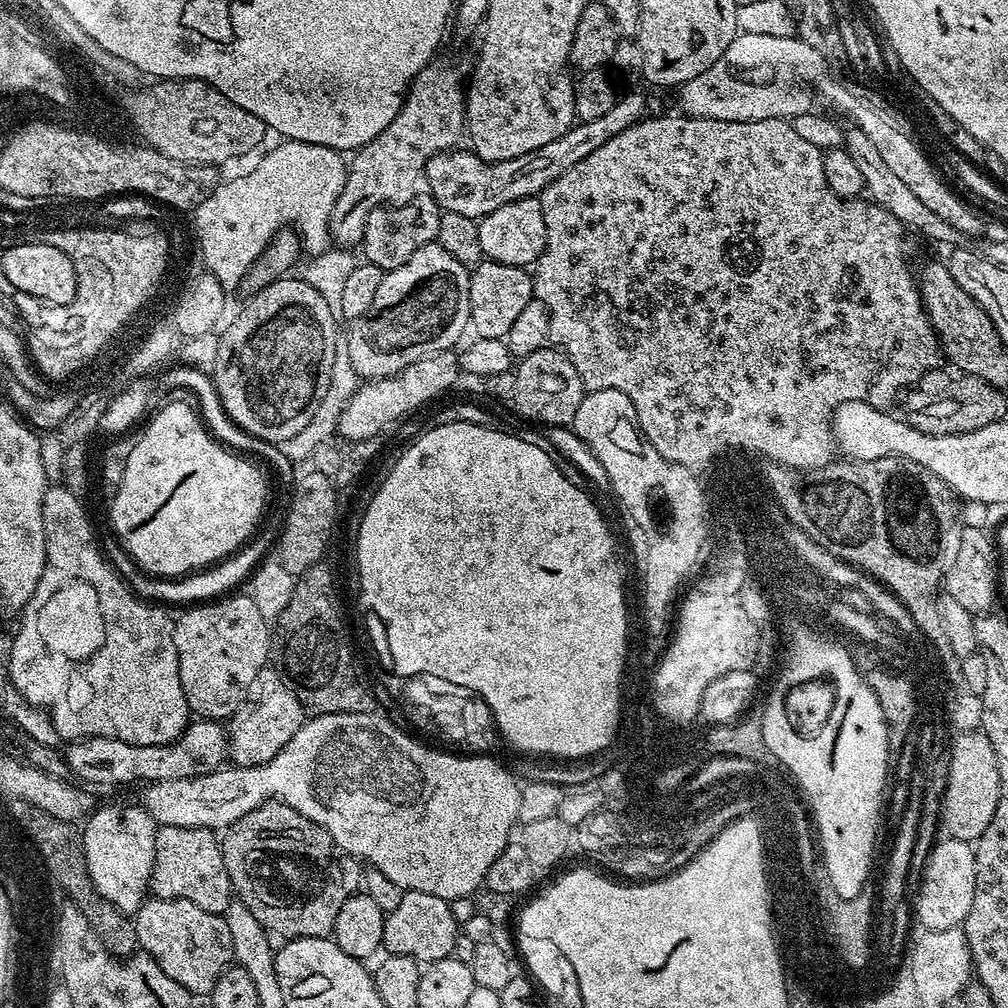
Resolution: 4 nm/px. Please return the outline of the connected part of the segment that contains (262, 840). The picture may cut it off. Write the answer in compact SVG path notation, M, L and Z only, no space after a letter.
M269 800L250 810L250 814L238 818L238 822L229 828L223 829L220 849L238 900L254 914L265 933L276 938L284 936L280 938L285 941L331 937L334 922L338 922L338 910L342 910L342 902L357 895L362 884L361 865L347 852L343 852L334 838L322 830L322 826L310 822L298 814L298 810L286 806L281 800Z

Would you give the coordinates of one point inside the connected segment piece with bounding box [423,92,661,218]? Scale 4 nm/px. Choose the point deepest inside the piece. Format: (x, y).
(460, 182)

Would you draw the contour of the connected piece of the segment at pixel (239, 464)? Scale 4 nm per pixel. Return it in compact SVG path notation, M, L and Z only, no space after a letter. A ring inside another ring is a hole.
M176 400L173 404L166 405L165 408L159 409L157 407L155 409L154 415L156 414L156 417L145 426L144 433L140 437L135 437L132 449L130 450L130 458L126 458L122 482L118 486L118 490L111 497L112 528L116 531L117 538L124 543L125 550L140 563L137 565L143 571L157 578L180 578L185 574L203 570L231 556L257 531L256 523L259 522L260 515L264 512L264 499L268 496L268 484L264 481L263 474L251 464L253 461L217 443L210 435L207 427L202 423L197 409L191 403L188 404L183 404L182 401Z

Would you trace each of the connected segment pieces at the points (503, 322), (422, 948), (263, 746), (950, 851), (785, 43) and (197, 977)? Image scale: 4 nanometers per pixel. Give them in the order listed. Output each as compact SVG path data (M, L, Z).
M481 260L480 264L471 269L468 281L470 282L470 321L471 327L476 328L475 335L482 340L499 340L507 337L510 326L518 322L518 314L526 310L526 306L534 298L534 276L527 267L519 264L503 264L498 260Z
M404 892L397 908L387 913L384 917L384 943L383 947L393 956L413 956L417 962L431 962L445 960L453 955L456 950L456 937L458 925L452 906L449 901L442 898L434 898L434 894L422 894L421 892Z
M265 666L258 674L248 692L248 698L234 715L230 717L226 733L230 745L230 756L237 765L251 766L265 764L278 754L298 734L306 719L306 709L300 699L292 693L288 681L275 667Z
M951 838L937 839L929 852L928 860L916 892L916 920L921 929L929 932L959 928L974 906L976 889L976 849L969 841Z
M741 31L726 46L726 54L710 66L698 78L680 85L679 95L684 95L683 111L690 116L701 116L707 120L725 120L726 122L758 122L766 118L791 121L793 116L806 114L817 107L816 91L824 88L826 82L819 79L820 57L813 49L805 47L804 41L795 34L790 37L752 34Z
M145 899L134 913L136 943L174 982L178 982L193 997L207 997L218 978L233 963L230 929L218 912L202 910L185 900Z

